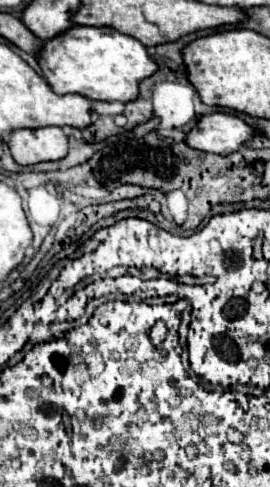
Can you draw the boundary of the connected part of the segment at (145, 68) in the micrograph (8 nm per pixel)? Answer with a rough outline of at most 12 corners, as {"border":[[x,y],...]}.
{"border":[[109,27],[45,41],[57,95],[135,101],[159,71],[147,47]]}

